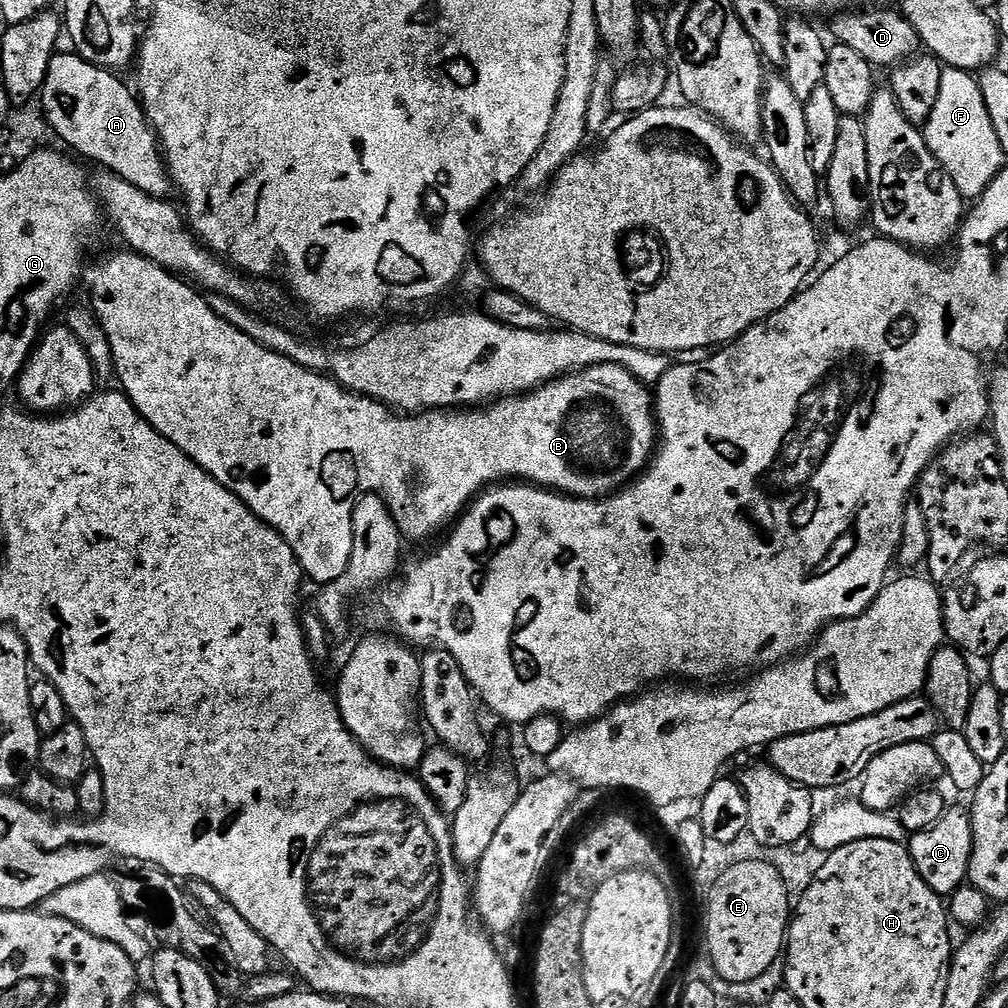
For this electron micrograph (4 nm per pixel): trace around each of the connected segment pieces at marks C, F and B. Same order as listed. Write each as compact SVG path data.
M945 807L942 818L938 818L934 826L921 832L913 832L907 837L906 847L918 874L922 874L922 882L926 882L926 886L930 886L930 890L934 890L934 894L938 894L941 898L953 896L958 889L965 887L972 857L972 818L969 809Z
M944 68L934 114L922 125L922 131L928 149L938 158L946 174L954 178L954 186L958 186L965 201L975 201L1006 167L1006 154L998 142L998 134L994 134L986 102L982 102L980 81L973 73L963 72L961 68Z
M131 250L123 251L116 252L97 264L89 263L82 276L83 283L88 283L88 288L92 291L90 307L96 314L96 321L108 335L112 367L115 379L120 379L119 387L128 401L136 407L138 414L146 418L146 422L150 422L150 426L154 426L158 434L174 442L178 450L182 450L202 470L209 472L222 486L226 486L226 490L234 493L258 519L282 534L290 550L294 550L294 558L298 558L305 577L309 581L313 580L316 586L329 584L346 574L352 549L352 505L365 494L375 494L386 502L401 537L428 540L431 536L439 537L471 505L475 497L497 482L527 482L533 486L555 490L565 496L576 496L580 500L599 500L620 491L625 484L635 480L648 467L658 447L653 393L649 385L643 384L641 380L634 378L634 374L630 374L630 370L617 364L581 368L567 376L550 380L530 392L505 396L475 410L425 410L419 414L401 414L381 401L348 391L327 374L306 370L298 366L298 362L290 362L290 358L282 358L282 354L274 354L266 350L266 346L258 346L258 342L254 342L250 334L242 334L242 330L230 326L230 322L214 314L207 299L191 283L185 282L179 275L167 272L165 268L159 268L153 260L137 256Z

